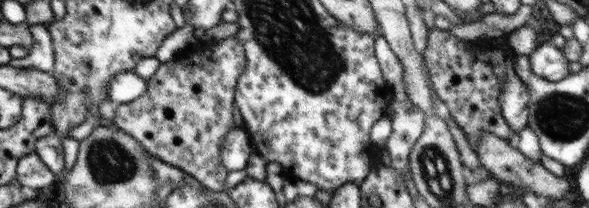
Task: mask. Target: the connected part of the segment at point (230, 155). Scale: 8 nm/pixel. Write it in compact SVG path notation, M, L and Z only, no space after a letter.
M232 128L223 137L221 159L224 167L230 171L240 171L248 163L250 151L254 150L253 140L246 129Z

